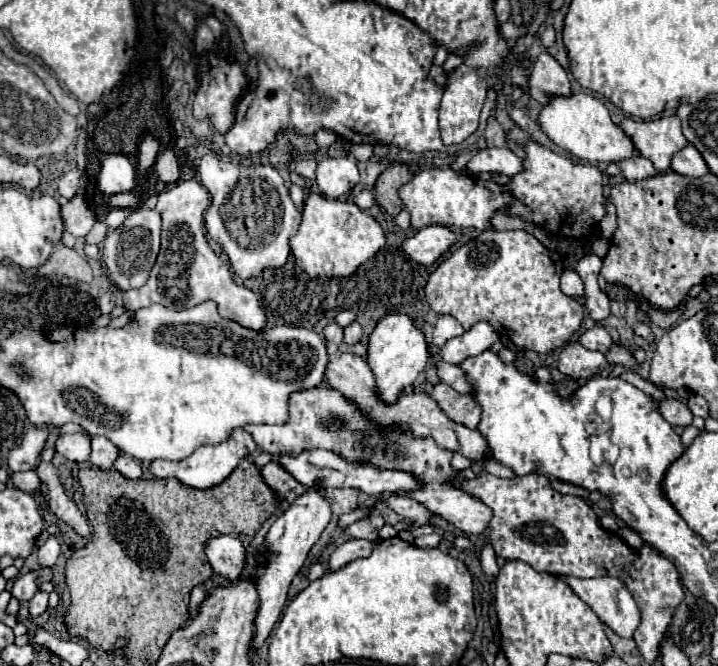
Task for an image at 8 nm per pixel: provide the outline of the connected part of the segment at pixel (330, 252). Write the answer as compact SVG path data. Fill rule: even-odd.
M310 193L304 201L300 229L294 237L290 237L288 245L296 265L310 277L346 277L384 247L384 233L380 225L354 203Z

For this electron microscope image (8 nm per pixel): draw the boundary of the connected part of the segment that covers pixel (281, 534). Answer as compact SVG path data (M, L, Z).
M318 485L316 489L308 489L302 495L298 495L290 503L290 507L274 521L270 531L266 533L264 549L268 553L272 553L274 557L268 565L262 565L254 571L256 585L258 585L258 595L260 595L260 611L258 611L258 617L256 617L256 635L254 635L254 643L252 643L256 649L262 647L264 639L270 635L276 621L280 619L282 607L284 607L286 597L288 597L290 583L292 583L294 575L300 571L300 567L304 565L312 545L318 541L320 533L330 523L330 517L332 517L332 503L324 495L324 489Z

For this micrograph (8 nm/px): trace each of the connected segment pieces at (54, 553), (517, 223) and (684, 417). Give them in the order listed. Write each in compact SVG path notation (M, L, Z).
M48 537L46 543L38 549L38 561L40 561L40 567L52 567L56 563L60 555L60 543L56 541L56 537Z
M496 213L490 223L492 223L492 227L494 227L496 231L512 231L512 229L524 229L524 227L526 227L520 219L508 217L508 215L504 215L504 213Z
M666 399L666 401L658 401L658 405L660 405L662 417L670 425L682 425L682 427L692 425L692 415L684 403L680 403L676 399Z

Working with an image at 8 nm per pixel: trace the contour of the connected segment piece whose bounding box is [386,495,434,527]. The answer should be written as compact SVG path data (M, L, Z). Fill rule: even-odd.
M392 495L386 499L386 505L390 509L394 509L398 515L410 519L416 527L430 525L434 519L434 515L422 503L418 503L416 499L412 499L408 495Z

